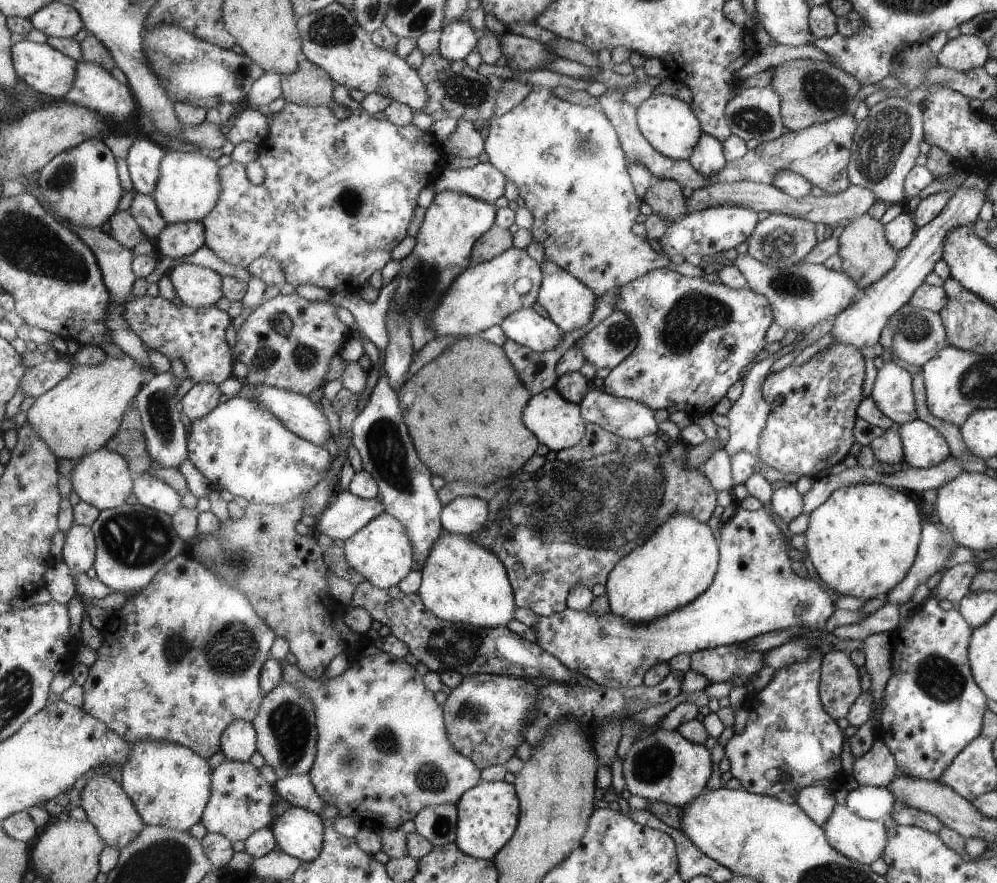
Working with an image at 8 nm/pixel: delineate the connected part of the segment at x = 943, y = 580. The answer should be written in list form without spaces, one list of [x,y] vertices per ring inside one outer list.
[[[973,562],[959,563],[949,567],[942,574],[939,582],[934,586],[930,594],[939,600],[958,602],[969,591],[969,583],[972,576],[979,571]]]

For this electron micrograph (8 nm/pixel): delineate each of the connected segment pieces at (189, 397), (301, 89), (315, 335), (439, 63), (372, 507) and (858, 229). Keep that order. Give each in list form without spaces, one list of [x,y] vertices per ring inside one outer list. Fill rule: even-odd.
[[[215,383],[195,384],[181,399],[183,412],[193,420],[207,416],[221,402],[221,390]]]
[[[304,58],[297,72],[282,75],[284,98],[286,103],[331,108],[339,120],[348,118],[351,110],[336,102],[334,90],[337,87],[334,78],[318,64]]]
[[[297,293],[278,295],[266,300],[246,318],[237,332],[237,342],[232,348],[234,360],[246,364],[249,368],[245,382],[269,385],[287,389],[302,395],[311,394],[315,388],[323,387],[325,376],[331,368],[331,360],[340,355],[347,342],[351,340],[353,328],[343,324],[337,317],[337,307],[326,302],[306,300]]]
[[[435,51],[423,57],[423,63],[417,70],[428,86],[430,96],[428,105],[423,111],[433,116],[435,120],[451,117],[456,118],[457,121],[463,119],[489,121],[495,114],[499,92],[493,88],[487,76],[473,70],[467,62],[449,60],[440,51]]]
[[[351,492],[342,493],[332,498],[329,505],[319,516],[311,529],[316,537],[321,533],[333,540],[349,540],[364,526],[387,512],[383,500],[364,499]]]
[[[863,213],[853,219],[850,224],[844,226],[838,241],[837,254],[842,260],[840,270],[856,282],[860,291],[877,283],[883,275],[886,275],[894,268],[898,260],[898,251],[891,248],[886,240],[884,224],[871,218],[867,213]]]

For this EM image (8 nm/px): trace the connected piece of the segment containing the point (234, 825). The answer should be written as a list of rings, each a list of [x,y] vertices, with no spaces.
[[[225,758],[213,770],[212,795],[204,812],[202,823],[209,833],[221,833],[229,840],[246,841],[254,832],[273,824],[272,806],[280,799],[275,790],[275,783],[269,783],[261,770],[251,762],[234,761]]]

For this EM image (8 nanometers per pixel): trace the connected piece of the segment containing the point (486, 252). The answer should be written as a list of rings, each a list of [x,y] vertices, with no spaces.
[[[495,224],[475,243],[471,257],[472,264],[478,265],[493,260],[495,257],[507,252],[512,246],[513,232]]]

